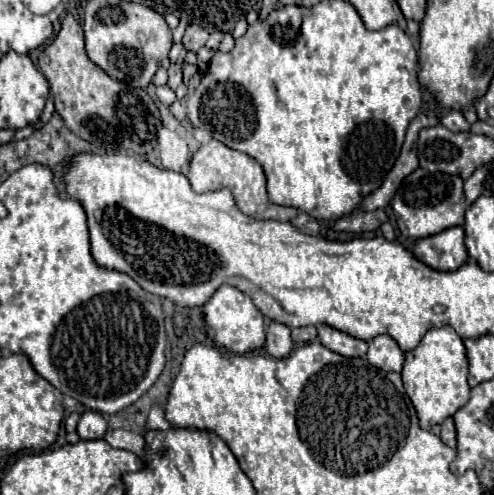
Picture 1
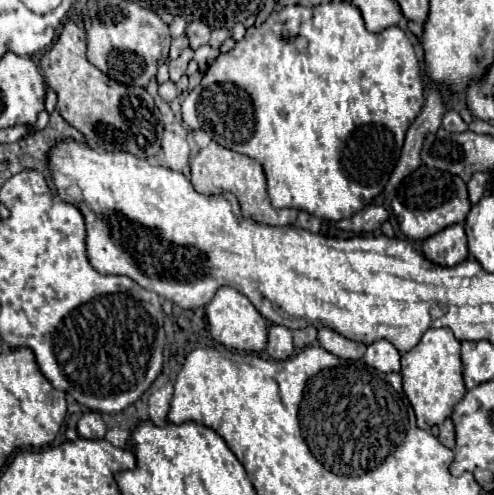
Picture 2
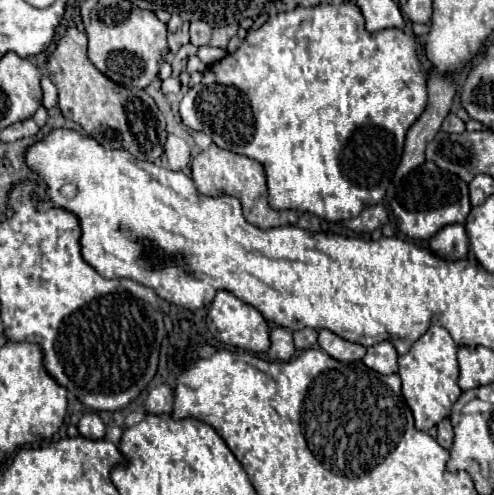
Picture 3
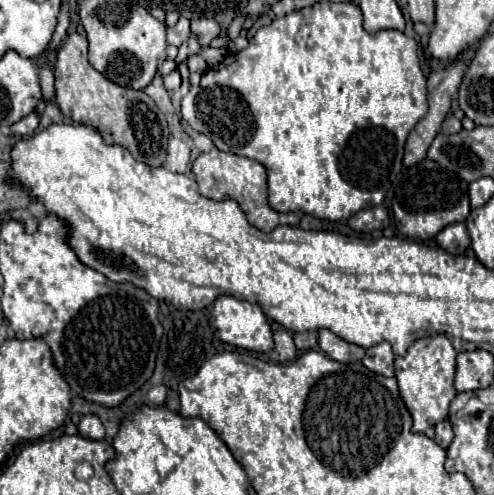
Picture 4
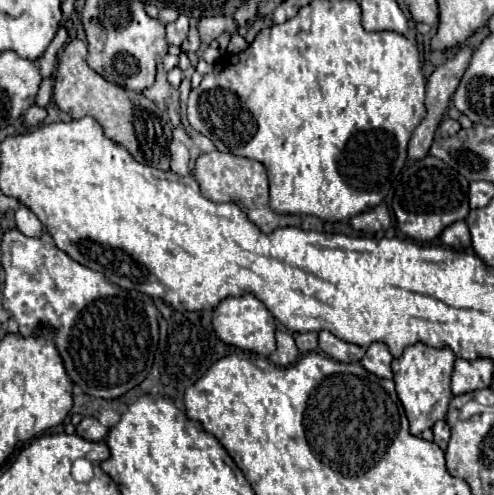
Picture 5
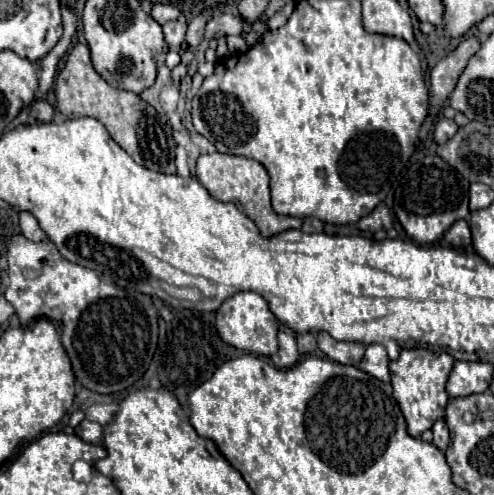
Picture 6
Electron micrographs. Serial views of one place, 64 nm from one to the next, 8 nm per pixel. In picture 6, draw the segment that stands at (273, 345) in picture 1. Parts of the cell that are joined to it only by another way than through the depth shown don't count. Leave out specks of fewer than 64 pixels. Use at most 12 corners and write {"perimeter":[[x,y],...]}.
{"perimeter":[[278,334],[274,356],[280,368],[290,368],[298,360],[296,340]]}

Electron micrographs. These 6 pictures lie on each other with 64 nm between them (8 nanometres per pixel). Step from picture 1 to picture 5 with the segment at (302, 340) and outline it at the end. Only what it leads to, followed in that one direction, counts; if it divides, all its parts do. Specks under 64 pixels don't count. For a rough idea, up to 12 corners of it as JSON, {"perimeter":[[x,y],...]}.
{"perimeter":[[316,332],[294,334],[300,352],[318,350]]}

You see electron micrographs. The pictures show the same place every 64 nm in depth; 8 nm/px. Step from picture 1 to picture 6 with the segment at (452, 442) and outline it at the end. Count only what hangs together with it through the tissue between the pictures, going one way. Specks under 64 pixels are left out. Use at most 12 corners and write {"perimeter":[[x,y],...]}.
{"perimeter":[[444,420],[432,426],[434,444],[444,452],[450,438]]}

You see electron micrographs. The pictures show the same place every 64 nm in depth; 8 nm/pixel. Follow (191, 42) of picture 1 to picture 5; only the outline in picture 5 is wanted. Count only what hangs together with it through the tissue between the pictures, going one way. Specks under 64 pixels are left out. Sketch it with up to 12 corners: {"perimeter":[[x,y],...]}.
{"perimeter":[[224,16],[198,22],[200,40],[210,44],[224,30],[234,32],[236,24]]}

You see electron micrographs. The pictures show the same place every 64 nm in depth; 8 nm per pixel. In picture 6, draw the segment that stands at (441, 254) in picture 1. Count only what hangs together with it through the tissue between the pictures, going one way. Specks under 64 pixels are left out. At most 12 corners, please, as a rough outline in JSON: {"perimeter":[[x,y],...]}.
{"perimeter":[[466,220],[448,228],[444,240],[454,248],[470,250],[472,238]]}

